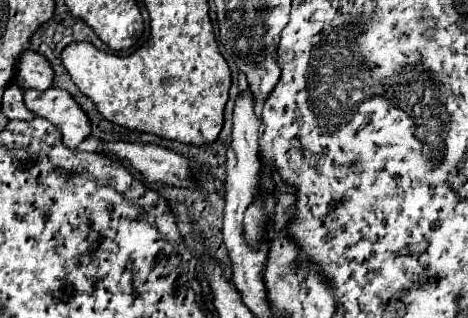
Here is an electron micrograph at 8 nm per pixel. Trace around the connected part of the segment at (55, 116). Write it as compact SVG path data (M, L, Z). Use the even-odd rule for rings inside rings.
M59 87L25 91L25 105L35 115L57 125L57 129L63 133L63 145L69 149L77 149L77 145L91 135L91 121L87 113L69 93Z

